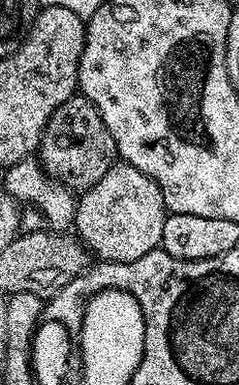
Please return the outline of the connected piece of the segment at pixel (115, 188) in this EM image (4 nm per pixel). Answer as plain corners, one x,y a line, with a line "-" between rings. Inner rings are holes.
117,161
112,164
110,169
106,169
106,177
102,177
102,181
98,181
89,191
85,191
79,196
74,231
80,242
97,260
106,263
138,261
138,257
146,257
146,253
160,247
162,225
166,225
169,214
156,182
150,177
146,177
146,173
142,173
142,169
134,169
134,165

